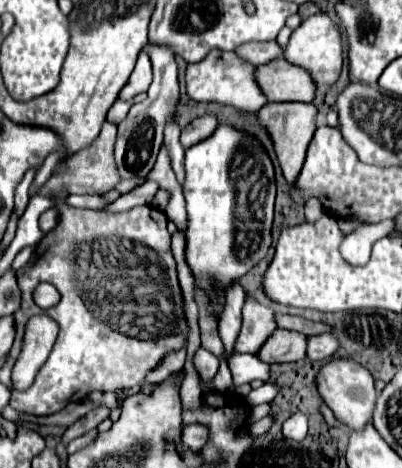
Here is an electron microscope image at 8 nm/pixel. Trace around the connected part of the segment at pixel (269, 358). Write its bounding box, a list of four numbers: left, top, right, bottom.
[257,328,307,364]

